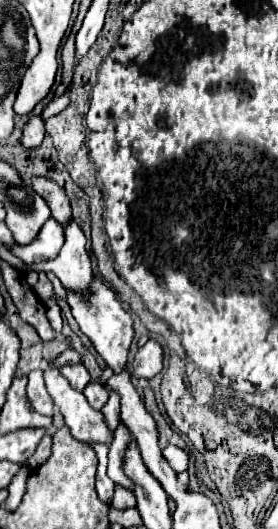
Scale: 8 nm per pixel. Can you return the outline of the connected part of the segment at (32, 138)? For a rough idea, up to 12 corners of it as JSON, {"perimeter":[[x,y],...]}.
{"perimeter":[[30,116],[24,124],[22,144],[34,148],[44,138],[42,116]]}

